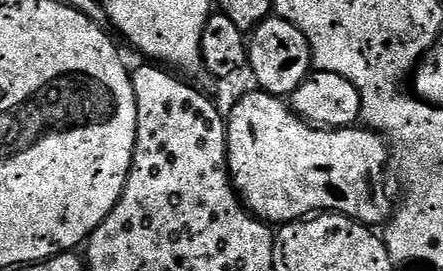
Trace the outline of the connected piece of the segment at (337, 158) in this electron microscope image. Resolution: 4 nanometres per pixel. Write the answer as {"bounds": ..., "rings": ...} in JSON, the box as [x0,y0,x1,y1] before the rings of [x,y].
{"bounds":[226,89,389,225],"rings":[[[262,89],[254,90],[241,96],[231,115],[229,111],[226,116],[228,170],[247,210],[271,225],[302,221],[316,213],[348,215],[368,225],[386,224],[389,211],[387,215],[387,187],[383,178],[387,175],[388,140],[363,125],[334,129],[312,126],[296,115],[280,96]]]}

